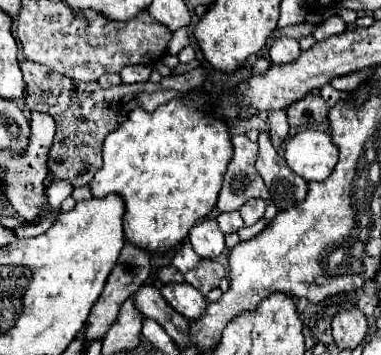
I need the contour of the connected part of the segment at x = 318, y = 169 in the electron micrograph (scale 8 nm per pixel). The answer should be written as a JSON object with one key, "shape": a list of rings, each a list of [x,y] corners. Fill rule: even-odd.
{"shape":[[[301,130],[287,140],[283,156],[295,174],[311,182],[325,180],[333,172],[339,160],[339,150],[327,132]]]}

